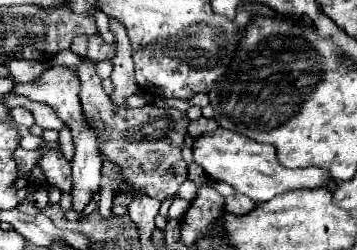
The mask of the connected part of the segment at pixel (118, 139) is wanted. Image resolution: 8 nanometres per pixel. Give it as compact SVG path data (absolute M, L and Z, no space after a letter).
M83 61L77 65L81 79L81 105L89 123L99 133L101 157L117 163L129 185L145 189L153 199L165 201L177 195L179 185L187 179L187 163L181 157L189 117L177 109L161 109L145 105L139 109L115 109L101 87L101 79L95 71L95 61Z

